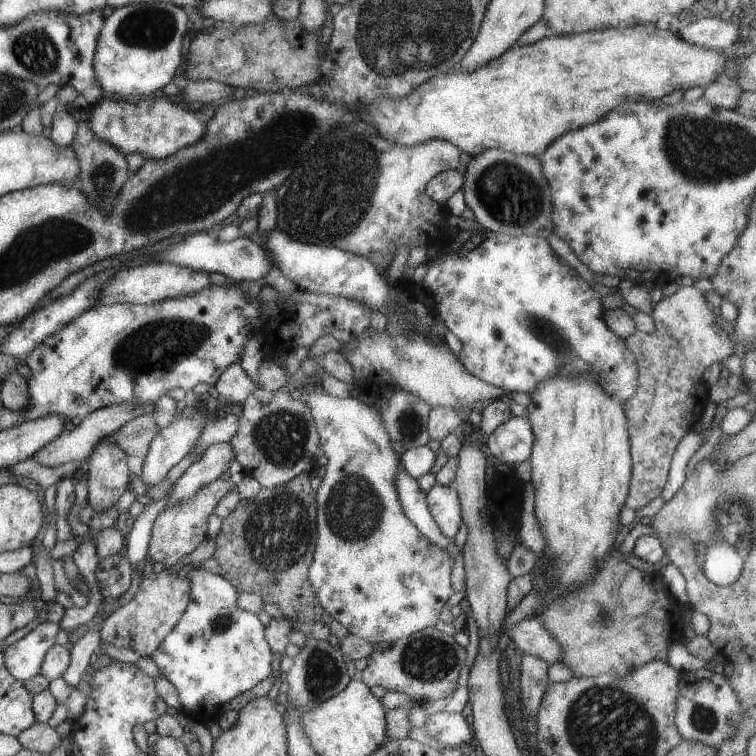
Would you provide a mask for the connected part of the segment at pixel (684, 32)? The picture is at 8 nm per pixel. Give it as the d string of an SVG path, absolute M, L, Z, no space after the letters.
M707 17L695 20L679 28L676 34L689 44L709 48L709 50L725 50L738 39L738 26L735 20L721 17Z

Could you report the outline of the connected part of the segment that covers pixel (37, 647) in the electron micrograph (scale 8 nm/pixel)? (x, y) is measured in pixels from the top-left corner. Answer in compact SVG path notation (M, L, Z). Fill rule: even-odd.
M44 621L21 639L7 646L2 651L7 672L22 683L35 676L59 629L57 623Z

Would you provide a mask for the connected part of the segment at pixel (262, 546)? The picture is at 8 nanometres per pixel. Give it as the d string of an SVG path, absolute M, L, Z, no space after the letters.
M303 471L287 484L275 486L271 490L260 489L255 498L239 499L231 514L227 514L227 518L222 520L214 538L212 558L219 565L219 575L228 580L237 592L258 593L265 603L273 603L281 608L283 616L289 620L329 624L332 618L319 609L308 579L309 565L313 560L317 540L315 492L309 485L310 478L309 472Z

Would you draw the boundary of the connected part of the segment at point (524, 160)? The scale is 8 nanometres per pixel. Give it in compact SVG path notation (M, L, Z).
M489 149L471 157L462 170L464 202L473 214L473 220L487 231L507 236L533 235L546 239L553 232L551 222L551 190L541 172L538 156L513 154L509 151Z

